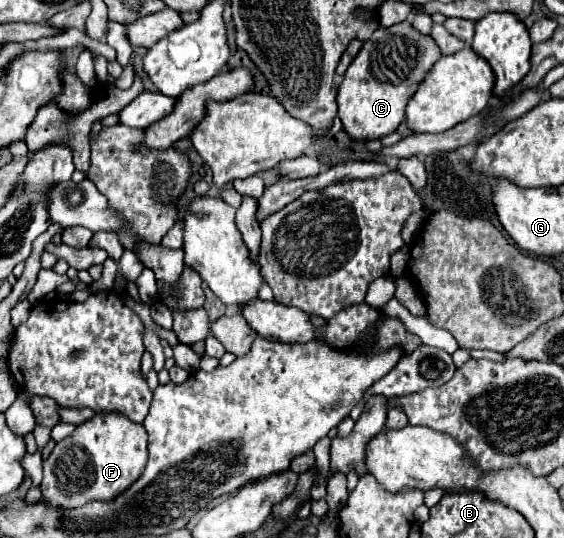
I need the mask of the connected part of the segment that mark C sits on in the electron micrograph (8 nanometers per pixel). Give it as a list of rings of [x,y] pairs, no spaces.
[[[410,21],[392,27],[378,27],[348,67],[338,85],[338,115],[352,139],[380,139],[398,129],[406,117],[406,105],[416,93],[424,75],[442,57],[430,35],[422,35]]]

